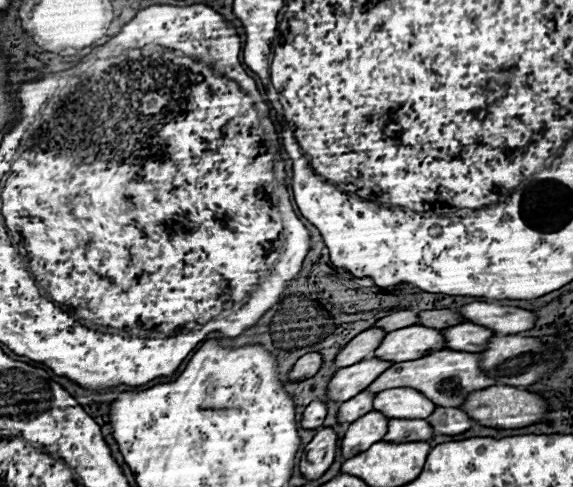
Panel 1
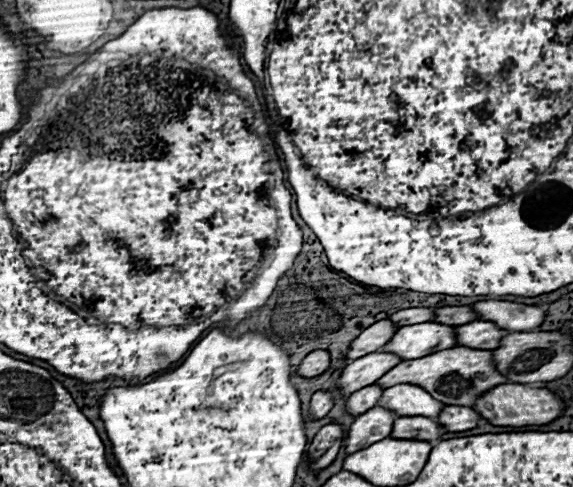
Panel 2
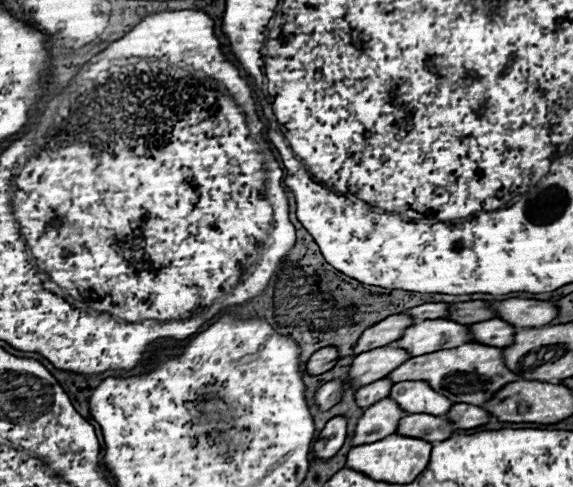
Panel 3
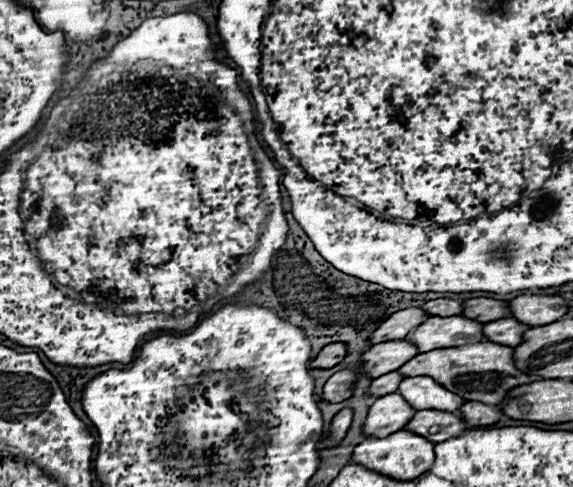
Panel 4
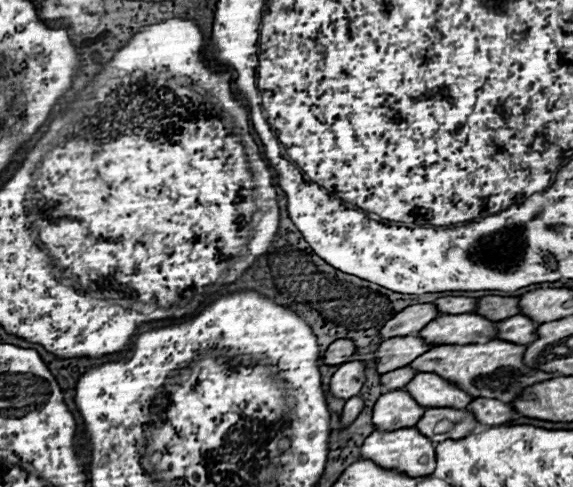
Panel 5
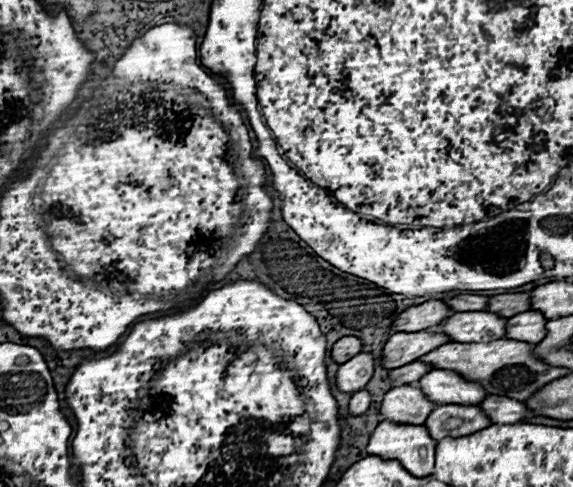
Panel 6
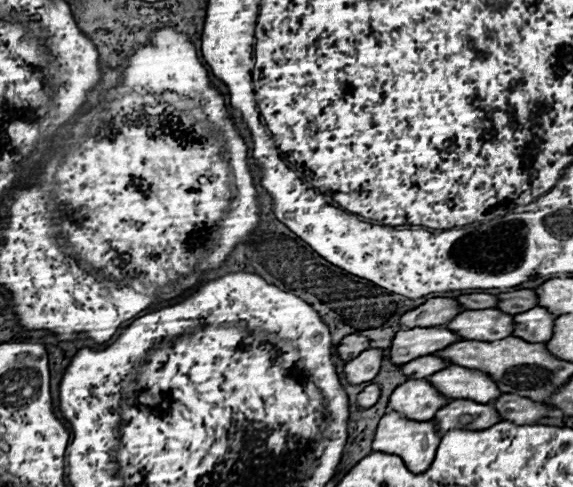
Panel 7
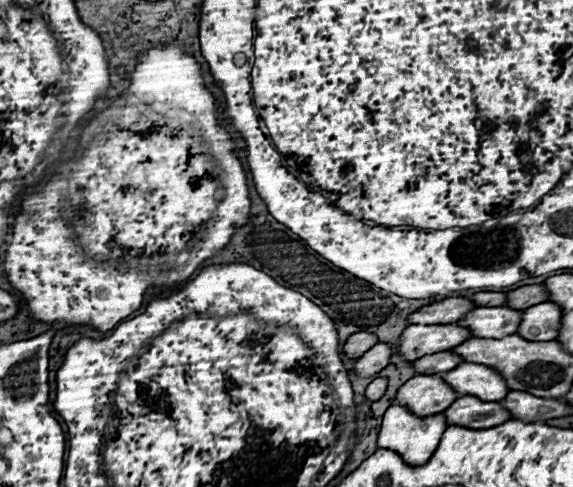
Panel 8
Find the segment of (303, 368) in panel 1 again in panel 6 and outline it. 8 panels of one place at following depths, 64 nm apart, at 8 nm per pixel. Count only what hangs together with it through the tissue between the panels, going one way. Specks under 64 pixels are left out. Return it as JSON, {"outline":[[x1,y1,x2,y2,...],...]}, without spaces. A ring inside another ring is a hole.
{"outline":[[344,336,332,346,330,356,332,356,334,362,342,364,342,362,350,360,352,356,356,356,358,352,362,352,362,342,358,338,354,338,354,336]]}

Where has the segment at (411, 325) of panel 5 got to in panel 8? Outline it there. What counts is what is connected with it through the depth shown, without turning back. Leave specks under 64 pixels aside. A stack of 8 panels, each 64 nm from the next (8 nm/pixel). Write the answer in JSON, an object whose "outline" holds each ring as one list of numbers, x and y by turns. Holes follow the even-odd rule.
{"outline":[[444,298,412,312,408,316,408,324,452,324,470,310,474,310,474,304,466,298]]}

